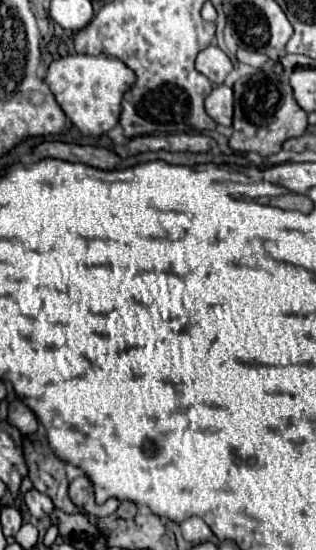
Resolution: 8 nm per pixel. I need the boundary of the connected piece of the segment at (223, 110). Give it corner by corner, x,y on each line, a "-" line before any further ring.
226,84
214,86
210,96
206,98
206,112
216,120
220,126
232,126
234,114
234,90

